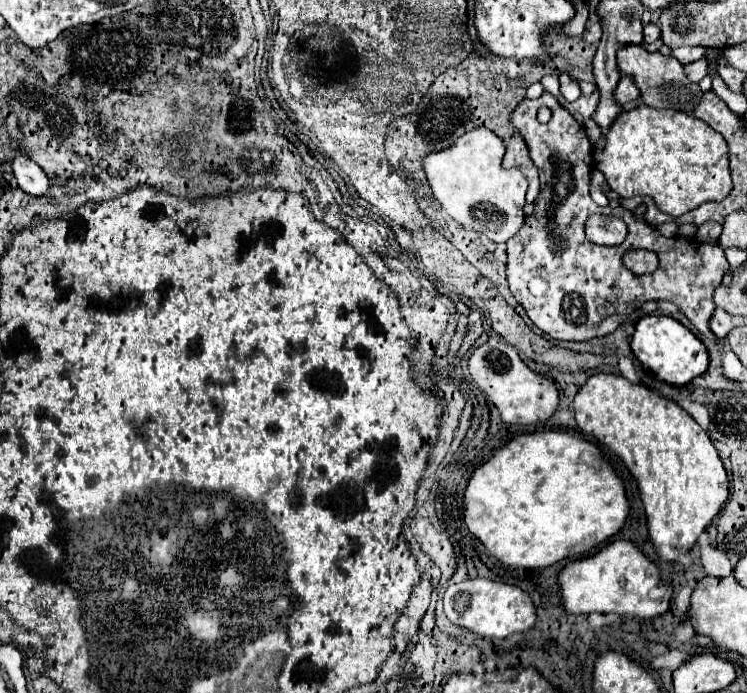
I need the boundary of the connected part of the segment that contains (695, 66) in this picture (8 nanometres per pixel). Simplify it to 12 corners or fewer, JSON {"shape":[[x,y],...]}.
{"shape":[[707,59],[685,65],[687,77],[699,83],[707,75]]}

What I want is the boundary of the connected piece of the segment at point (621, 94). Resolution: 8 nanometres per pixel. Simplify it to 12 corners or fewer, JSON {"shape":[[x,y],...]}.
{"shape":[[621,77],[615,99],[621,105],[639,97],[635,81]]}

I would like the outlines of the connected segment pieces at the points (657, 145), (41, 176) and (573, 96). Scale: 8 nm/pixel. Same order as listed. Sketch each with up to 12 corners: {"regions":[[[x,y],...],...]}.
{"regions":[[[639,105],[595,167],[681,217],[731,193],[729,147],[695,115]],[[17,155],[13,173],[27,195],[49,191],[45,171],[27,155]],[[567,73],[559,76],[560,92],[568,102],[582,95]]]}

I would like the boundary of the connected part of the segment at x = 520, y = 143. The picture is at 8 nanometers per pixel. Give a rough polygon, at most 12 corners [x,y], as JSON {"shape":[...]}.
{"shape":[[523,135],[507,145],[503,167],[519,167],[529,181],[527,203],[541,191],[537,167],[529,157]]}

